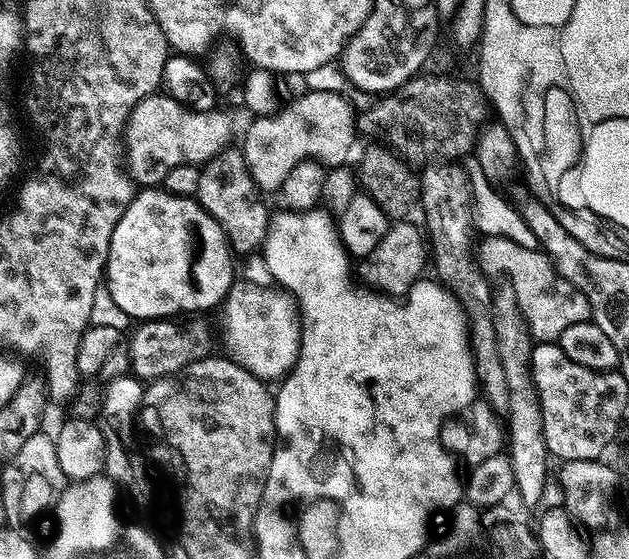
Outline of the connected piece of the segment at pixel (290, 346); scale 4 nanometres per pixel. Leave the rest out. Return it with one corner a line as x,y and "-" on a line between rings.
234,282
219,307
221,329
225,333
226,349
233,351
229,353
234,363
248,368
258,377
264,376
265,367
269,367
270,377
280,380
292,371
301,348
299,311
284,290
269,287

